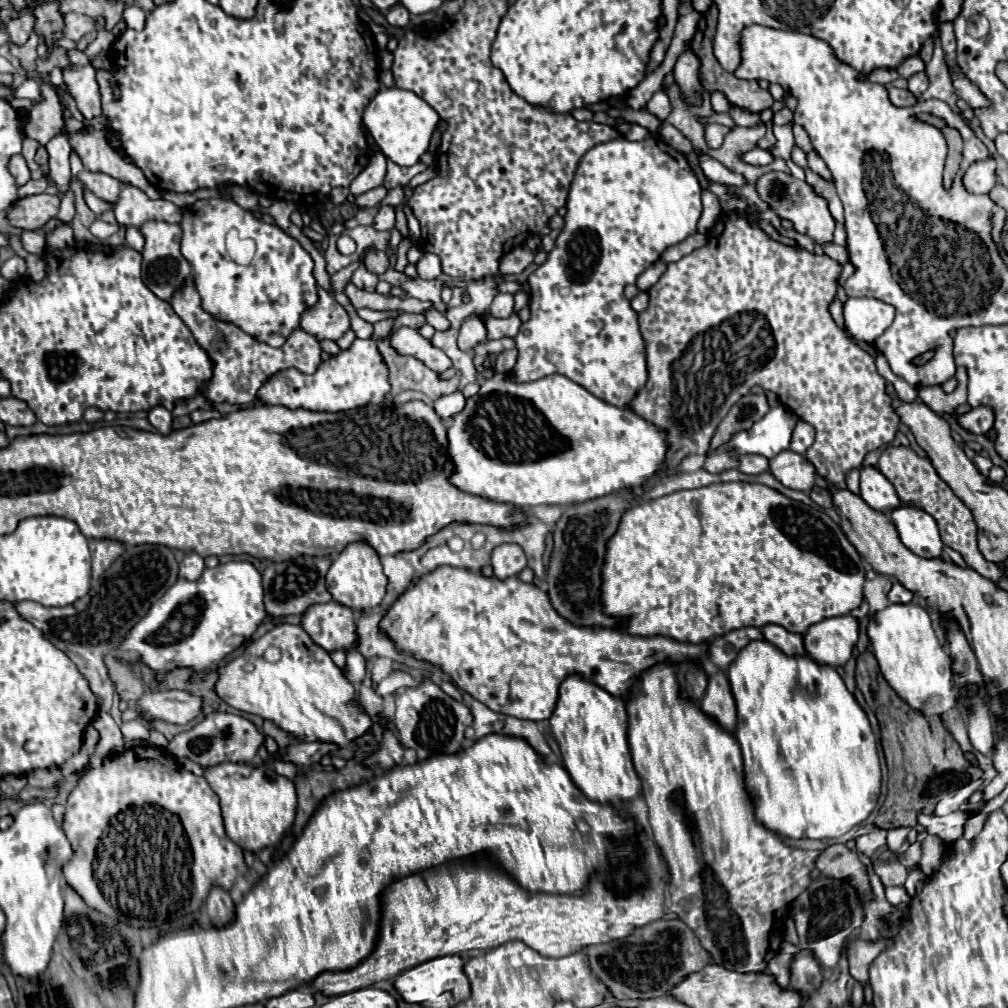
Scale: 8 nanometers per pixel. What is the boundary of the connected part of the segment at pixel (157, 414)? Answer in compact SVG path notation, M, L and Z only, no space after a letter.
M155 406L151 412L149 412L149 422L157 428L159 434L167 436L171 432L171 412L163 406Z

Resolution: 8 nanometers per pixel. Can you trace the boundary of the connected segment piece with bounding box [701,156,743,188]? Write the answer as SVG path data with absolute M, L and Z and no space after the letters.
M701 156L701 168L703 168L709 182L723 184L723 186L729 186L729 188L739 188L743 184L743 176L727 170L721 162L717 162L709 156Z

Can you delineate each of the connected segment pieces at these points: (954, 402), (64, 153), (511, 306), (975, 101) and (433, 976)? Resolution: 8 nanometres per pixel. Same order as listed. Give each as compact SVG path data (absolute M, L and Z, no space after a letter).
M959 368L957 376L959 386L953 394L945 394L941 386L931 386L931 388L919 388L919 398L933 410L933 412L947 412L951 414L959 404L965 404L967 398L967 370Z
M61 132L61 134L53 136L45 144L45 148L49 154L49 176L53 178L59 194L63 196L63 192L69 190L69 182L71 182L71 166L69 166L71 144L69 144L67 136Z
M497 294L491 308L489 308L489 314L493 318L509 318L515 310L515 298L513 294Z
M955 68L951 72L951 78L953 78L953 88L957 92L957 96L961 96L971 108L979 108L979 106L987 106L987 98L959 72L959 68Z
M441 956L417 964L395 978L395 990L405 1002L423 1004L437 1000L443 992L451 992L455 1002L467 1000L469 980L463 972L459 956Z

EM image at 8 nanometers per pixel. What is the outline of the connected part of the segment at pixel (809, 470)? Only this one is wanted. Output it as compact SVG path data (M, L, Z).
M783 450L775 458L771 458L769 470L783 486L801 492L811 492L817 480L815 466L805 456L791 450Z

